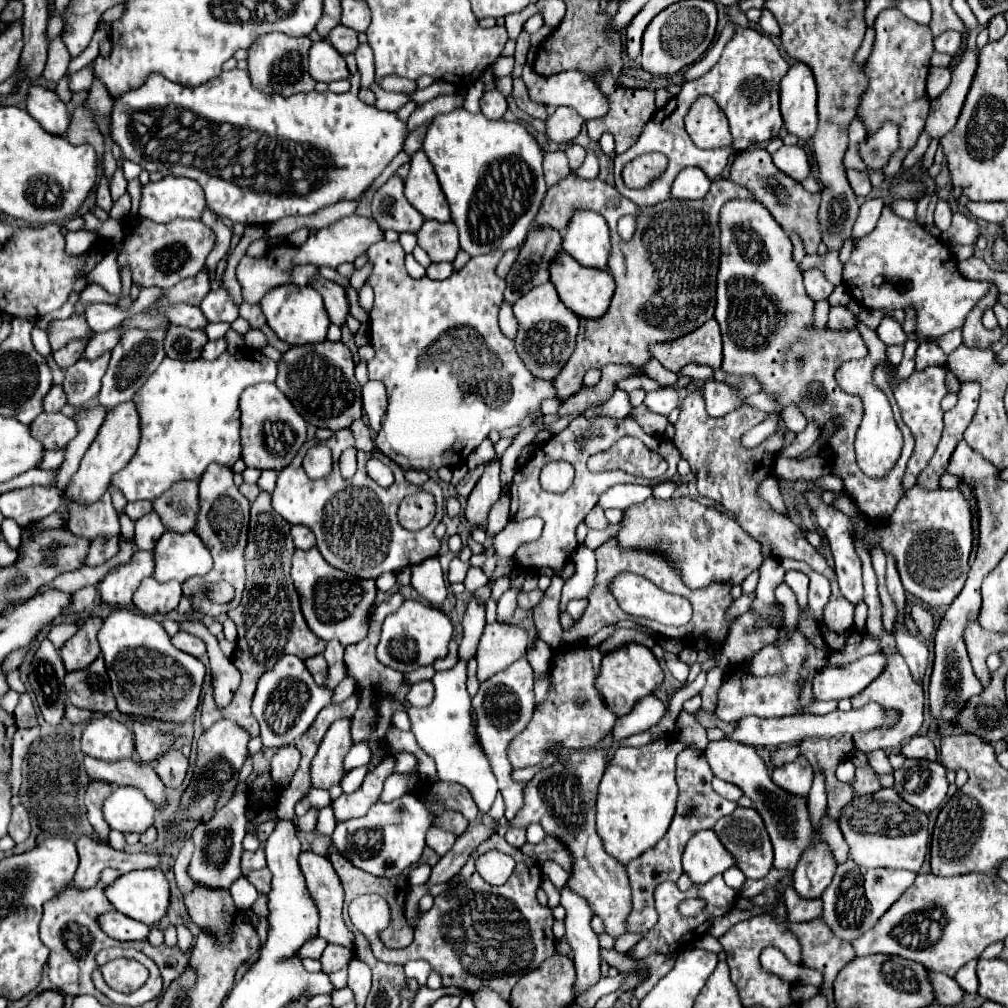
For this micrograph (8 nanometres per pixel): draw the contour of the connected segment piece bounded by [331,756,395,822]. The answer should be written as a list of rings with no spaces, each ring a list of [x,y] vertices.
[[[387,756],[381,764],[377,764],[373,768],[373,772],[369,772],[365,776],[365,780],[363,780],[363,784],[357,792],[341,794],[339,798],[335,798],[331,802],[335,820],[343,822],[343,820],[349,820],[349,818],[365,816],[369,812],[369,808],[375,804],[375,800],[379,798],[385,778],[389,774],[393,774],[393,770],[395,770],[395,760],[393,760],[393,756]]]

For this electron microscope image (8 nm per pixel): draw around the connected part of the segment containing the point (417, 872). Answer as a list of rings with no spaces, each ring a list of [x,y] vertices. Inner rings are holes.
[[[419,864],[419,866],[411,868],[411,872],[409,872],[409,876],[407,876],[407,882],[409,882],[411,886],[415,886],[415,884],[423,884],[423,882],[427,882],[429,872],[431,872],[431,866],[423,866],[423,864]]]

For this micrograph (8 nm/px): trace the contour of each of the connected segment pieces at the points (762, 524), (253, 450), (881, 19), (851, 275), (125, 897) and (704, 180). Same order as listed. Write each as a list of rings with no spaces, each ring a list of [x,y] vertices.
[[[696,389],[687,394],[683,400],[683,408],[679,414],[679,420],[675,422],[675,436],[673,444],[677,444],[681,456],[689,462],[691,472],[697,476],[697,490],[701,496],[711,498],[719,502],[727,512],[733,514],[733,518],[741,524],[745,532],[749,532],[755,540],[761,542],[765,556],[773,558],[795,558],[807,562],[815,572],[823,574],[831,582],[831,598],[825,606],[825,622],[831,630],[845,630],[854,621],[854,608],[842,594],[839,594],[839,586],[835,582],[835,572],[827,564],[827,560],[805,540],[803,530],[785,514],[775,512],[769,504],[761,502],[755,494],[757,484],[771,474],[771,466],[775,460],[775,452],[783,448],[785,434],[777,430],[767,440],[763,440],[757,448],[745,448],[741,446],[743,434],[761,424],[769,414],[761,412],[757,408],[744,406],[741,409],[730,412],[721,418],[712,418],[705,409],[705,400],[702,389]]]
[[[269,382],[255,384],[245,388],[239,400],[241,408],[241,448],[243,460],[251,468],[259,470],[283,470],[293,462],[299,448],[305,444],[307,438],[307,422],[301,414],[293,408],[287,396]]]
[[[897,8],[883,10],[877,16],[873,28],[875,28],[873,50],[863,66],[863,74],[867,76],[869,84],[865,92],[859,96],[857,118],[863,122],[867,136],[875,134],[877,128],[881,128],[885,122],[893,122],[899,128],[901,144],[897,152],[893,152],[893,156],[889,158],[887,166],[883,168],[885,182],[891,184],[891,180],[895,180],[895,176],[901,172],[905,154],[915,146],[917,138],[921,136],[931,108],[931,98],[927,94],[927,76],[935,46],[931,28],[907,18]]]
[[[889,206],[883,208],[877,228],[859,240],[857,250],[851,254],[849,262],[843,266],[843,282],[847,284],[851,296],[859,304],[863,304],[871,310],[885,310],[887,314],[891,314],[895,310],[913,308],[915,320],[917,320],[917,328],[915,328],[917,342],[935,342],[937,338],[945,336],[947,332],[951,332],[955,328],[963,328],[965,318],[971,312],[971,308],[989,290],[989,282],[973,282],[959,274],[957,260],[951,254],[951,250],[945,246],[943,240],[929,236],[915,222],[909,222],[909,220],[897,216]]]
[[[147,868],[147,870],[133,870],[127,874],[121,874],[113,884],[105,886],[105,896],[113,904],[113,908],[133,920],[139,920],[147,926],[157,924],[169,906],[169,884],[159,868]]]
[[[685,168],[671,186],[671,198],[699,200],[709,190],[711,180],[699,168]]]

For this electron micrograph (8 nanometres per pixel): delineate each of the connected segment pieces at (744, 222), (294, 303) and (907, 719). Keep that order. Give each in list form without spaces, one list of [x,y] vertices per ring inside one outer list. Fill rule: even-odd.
[[[729,200],[723,204],[719,214],[721,228],[721,260],[717,274],[717,306],[715,320],[721,326],[723,334],[723,370],[729,374],[755,374],[765,392],[779,394],[779,402],[789,406],[797,402],[807,420],[815,418],[819,428],[829,418],[841,416],[841,428],[829,438],[829,446],[837,452],[833,466],[835,476],[843,478],[845,492],[855,500],[861,512],[871,520],[885,520],[893,514],[897,502],[903,496],[901,478],[905,466],[913,452],[913,434],[901,420],[893,388],[889,382],[889,370],[885,364],[875,366],[873,380],[887,394],[897,426],[903,432],[903,452],[895,468],[885,476],[885,480],[869,480],[861,476],[861,470],[855,462],[853,440],[855,432],[863,418],[861,398],[841,392],[835,382],[835,370],[841,362],[853,358],[865,358],[867,348],[857,330],[849,332],[829,332],[813,330],[813,300],[809,300],[803,288],[803,276],[799,266],[791,258],[791,240],[783,228],[773,220],[765,206],[755,200]],[[795,358],[803,358],[803,368],[797,368]]]
[[[283,284],[277,288],[271,288],[263,298],[261,298],[261,310],[267,318],[269,328],[283,340],[289,342],[291,346],[299,344],[311,344],[311,342],[321,342],[327,336],[329,328],[329,316],[327,310],[323,308],[321,294],[313,288],[301,288],[295,284]]]
[[[887,654],[887,664],[885,670],[881,672],[881,676],[877,676],[877,680],[873,680],[863,692],[859,692],[855,698],[851,698],[853,708],[863,708],[869,702],[875,702],[879,706],[883,706],[885,710],[895,710],[897,712],[897,722],[889,728],[875,728],[871,732],[857,732],[853,736],[855,740],[855,748],[869,754],[877,748],[893,748],[893,746],[901,746],[901,742],[907,742],[911,736],[915,736],[923,724],[923,686],[919,682],[915,682],[911,678],[911,672],[903,660],[901,654]]]

